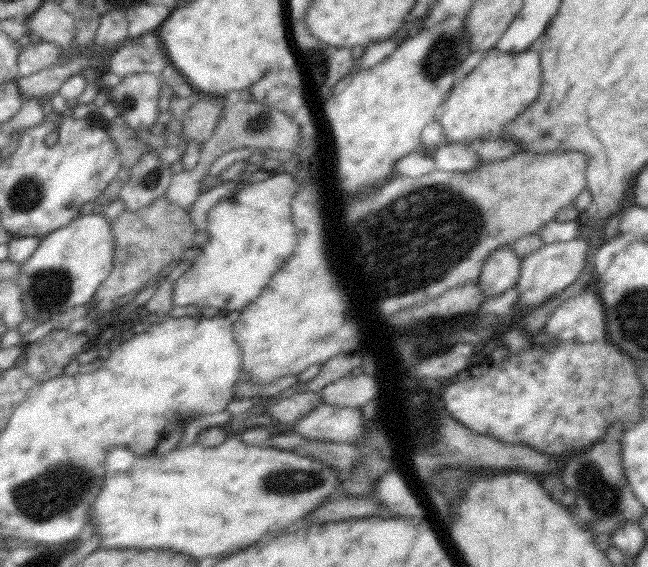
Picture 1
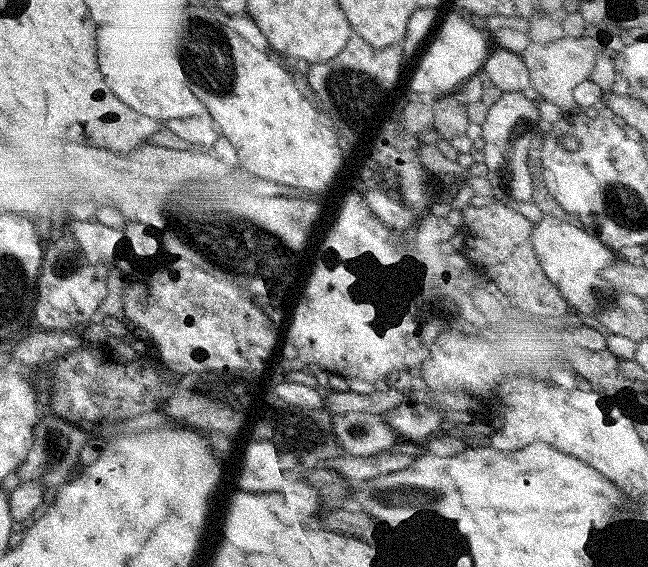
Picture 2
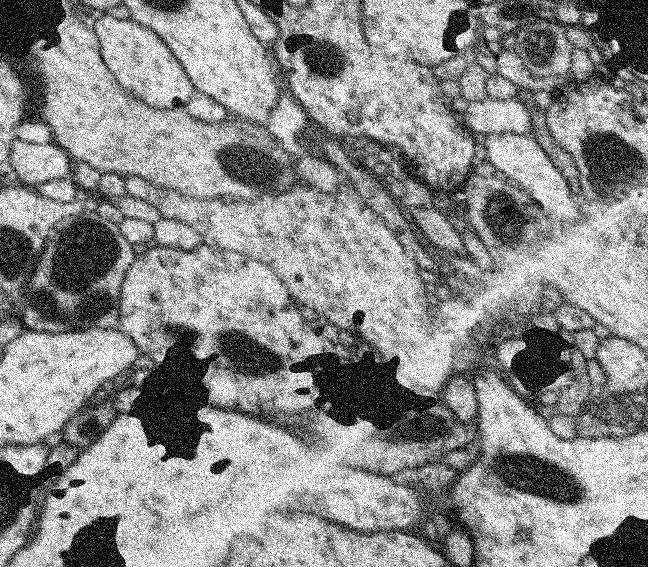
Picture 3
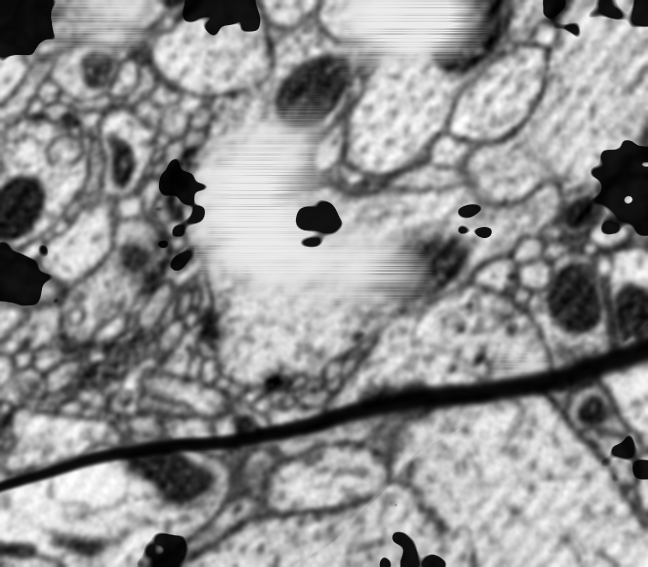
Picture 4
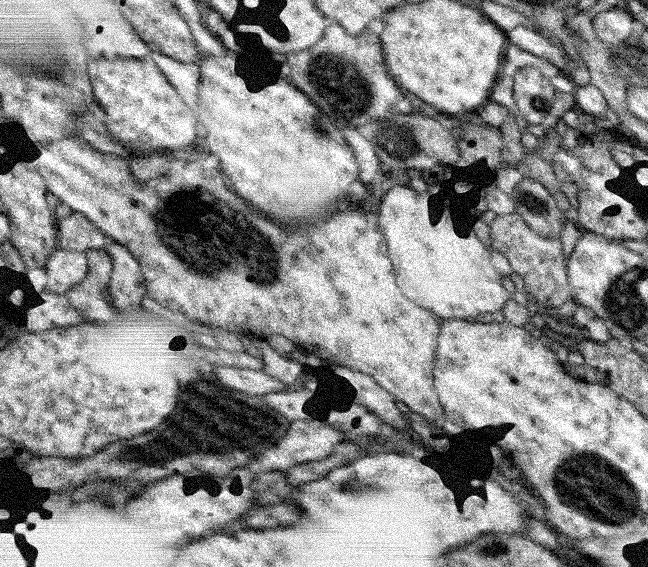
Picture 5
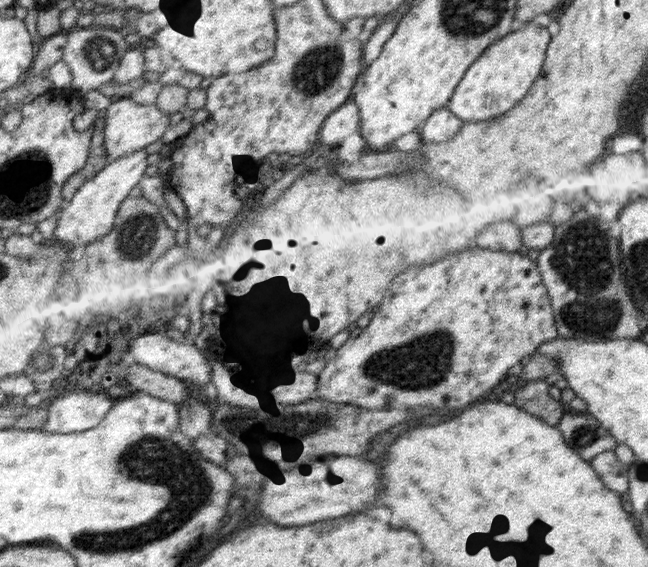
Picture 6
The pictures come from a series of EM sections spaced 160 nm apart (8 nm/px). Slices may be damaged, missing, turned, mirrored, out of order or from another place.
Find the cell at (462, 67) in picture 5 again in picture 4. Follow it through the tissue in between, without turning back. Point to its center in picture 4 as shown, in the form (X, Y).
(221, 46)

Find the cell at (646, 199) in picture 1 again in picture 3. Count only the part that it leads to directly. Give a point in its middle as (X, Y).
(36, 163)

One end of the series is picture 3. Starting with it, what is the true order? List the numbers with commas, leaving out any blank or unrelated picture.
3, 6, 4, 2, 1, 5

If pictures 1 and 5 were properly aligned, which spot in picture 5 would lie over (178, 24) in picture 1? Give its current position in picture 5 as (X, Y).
(487, 29)

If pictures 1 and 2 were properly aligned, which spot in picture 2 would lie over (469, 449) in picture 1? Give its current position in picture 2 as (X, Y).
(167, 434)

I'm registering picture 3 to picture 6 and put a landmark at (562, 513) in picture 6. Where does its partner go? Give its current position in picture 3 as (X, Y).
(100, 510)

